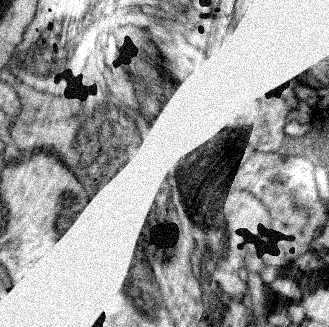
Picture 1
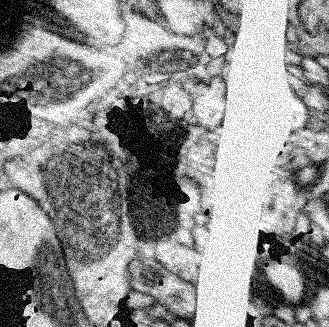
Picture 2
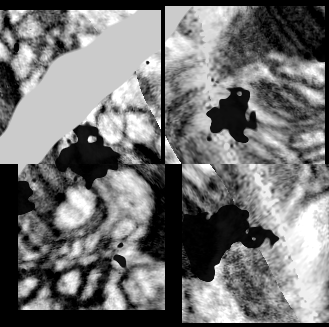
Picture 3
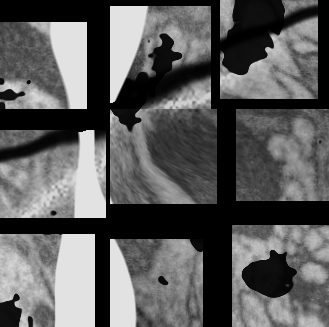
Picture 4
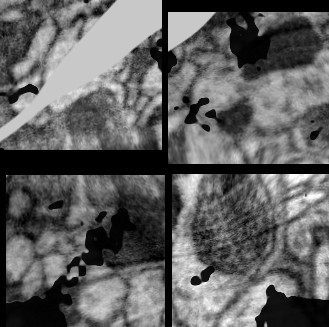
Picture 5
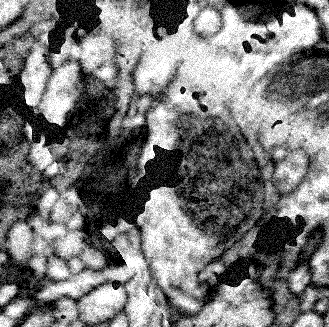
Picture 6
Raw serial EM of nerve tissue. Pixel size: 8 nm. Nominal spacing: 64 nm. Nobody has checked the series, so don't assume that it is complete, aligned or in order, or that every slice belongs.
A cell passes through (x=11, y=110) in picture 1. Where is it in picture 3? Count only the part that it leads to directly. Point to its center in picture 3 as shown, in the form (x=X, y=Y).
(x=309, y=139)

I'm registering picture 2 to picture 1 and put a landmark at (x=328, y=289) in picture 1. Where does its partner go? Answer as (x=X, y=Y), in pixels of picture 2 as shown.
(x=328, y=283)

